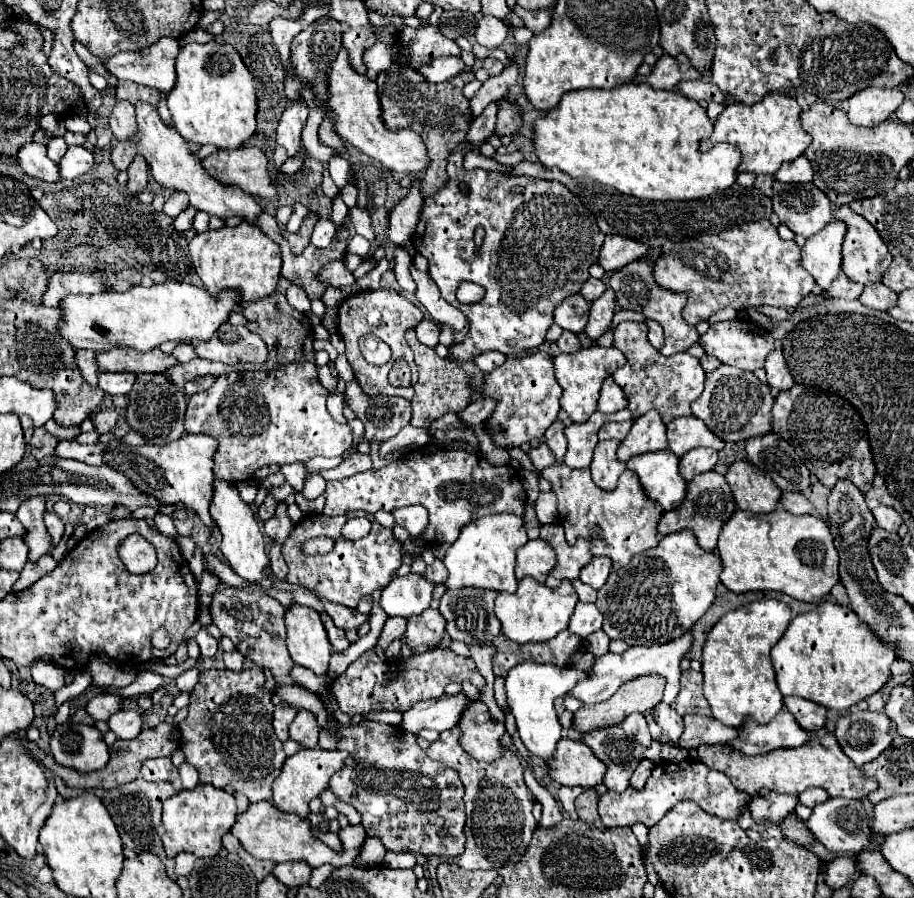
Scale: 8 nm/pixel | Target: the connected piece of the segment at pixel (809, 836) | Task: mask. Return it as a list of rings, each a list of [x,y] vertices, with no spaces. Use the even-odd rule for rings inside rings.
[[[785,819],[779,827],[783,829],[783,835],[787,841],[793,841],[801,847],[809,847],[815,843],[815,835],[811,833],[811,829],[803,819]]]

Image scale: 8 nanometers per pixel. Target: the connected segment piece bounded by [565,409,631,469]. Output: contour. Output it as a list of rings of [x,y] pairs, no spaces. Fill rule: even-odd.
[[[623,409],[617,415],[605,415],[595,411],[589,421],[585,423],[571,423],[565,429],[567,441],[569,441],[569,449],[565,455],[565,463],[573,469],[581,469],[581,467],[589,467],[591,459],[593,459],[593,449],[597,445],[597,431],[609,423],[609,421],[625,421],[631,419],[629,409]]]

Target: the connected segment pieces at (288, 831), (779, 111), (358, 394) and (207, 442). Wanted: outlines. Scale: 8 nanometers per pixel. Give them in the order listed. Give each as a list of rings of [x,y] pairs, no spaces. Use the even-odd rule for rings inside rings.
[[[259,801],[251,803],[249,809],[237,817],[237,823],[233,825],[231,833],[241,841],[241,845],[257,859],[271,859],[275,863],[287,863],[287,861],[305,861],[309,867],[319,867],[323,863],[329,863],[333,867],[357,867],[357,857],[361,851],[361,845],[365,841],[365,829],[361,825],[357,827],[345,827],[339,831],[339,839],[343,845],[343,851],[337,853],[331,847],[327,847],[323,841],[315,839],[309,831],[311,823],[309,819],[301,819],[293,813],[281,813],[271,803]]]
[[[769,93],[755,105],[729,103],[715,121],[715,131],[700,142],[700,151],[707,152],[716,143],[727,141],[743,153],[741,169],[751,173],[777,173],[783,161],[793,161],[809,147],[809,135],[803,131],[799,121],[799,103],[785,93]]]
[[[351,379],[345,387],[347,407],[365,425],[367,441],[387,441],[395,437],[411,419],[411,403],[401,397],[367,395],[361,385]]]
[[[105,433],[99,435],[97,443],[107,447],[103,455],[105,465],[115,469],[117,473],[123,473],[141,493],[169,505],[183,503],[191,507],[207,527],[215,525],[215,521],[209,515],[209,501],[213,497],[213,453],[217,443],[211,437],[195,433],[185,435],[179,441],[169,441],[165,445],[143,443],[135,447],[125,445],[113,433]]]

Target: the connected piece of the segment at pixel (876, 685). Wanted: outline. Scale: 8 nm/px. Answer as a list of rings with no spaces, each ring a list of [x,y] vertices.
[[[833,601],[797,615],[771,651],[777,685],[785,697],[803,697],[841,713],[877,693],[887,683],[891,675],[889,665],[895,657],[895,647],[885,645],[851,607],[841,607]]]

